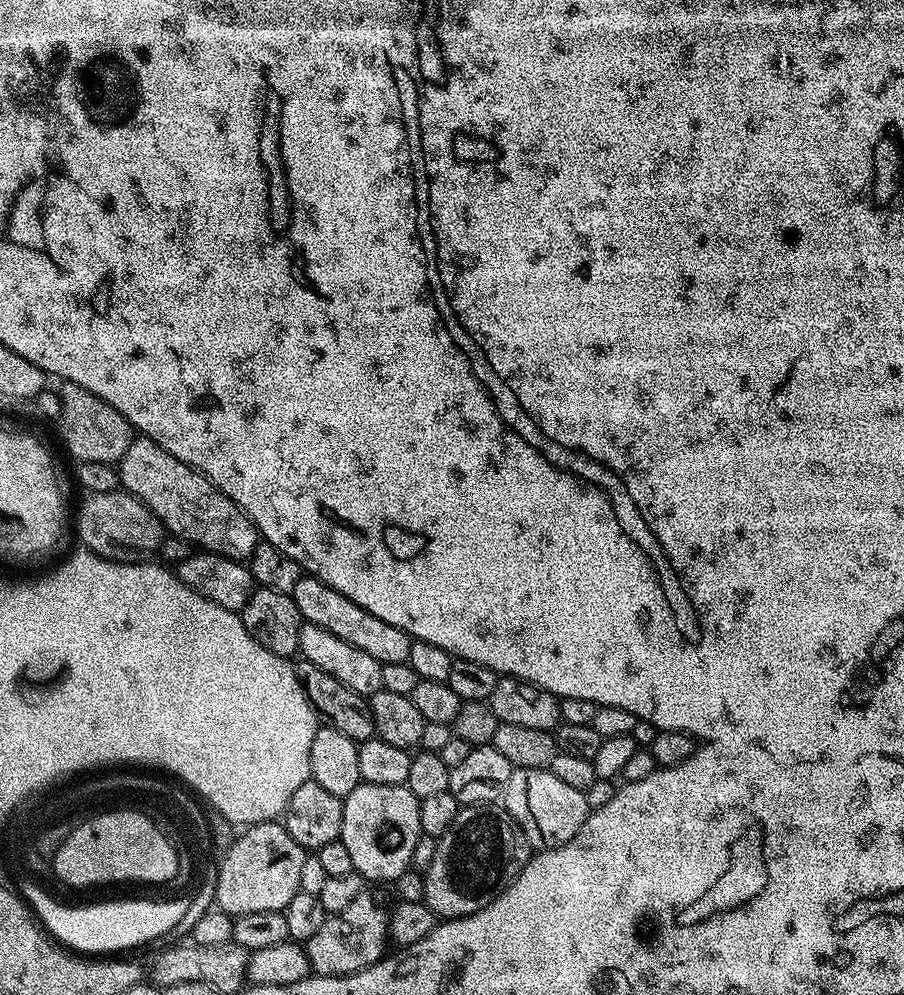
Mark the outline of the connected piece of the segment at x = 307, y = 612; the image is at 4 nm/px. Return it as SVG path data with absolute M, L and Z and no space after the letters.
M304 574L290 593L292 601L298 606L301 621L322 626L322 630L330 630L342 642L350 642L350 646L358 646L358 650L366 650L366 654L378 658L380 664L390 662L408 662L410 646L413 639L407 636L398 626L390 626L390 622L382 622L382 618L374 618L370 610L362 610L358 602L350 602L346 594L338 594L330 586L326 586L318 578Z

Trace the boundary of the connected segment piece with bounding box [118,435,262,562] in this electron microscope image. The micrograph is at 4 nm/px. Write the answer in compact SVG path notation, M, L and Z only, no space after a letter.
M137 435L118 462L119 487L138 498L160 519L167 535L182 538L201 552L213 552L231 560L246 562L262 537L252 519L201 472L174 458L158 442Z

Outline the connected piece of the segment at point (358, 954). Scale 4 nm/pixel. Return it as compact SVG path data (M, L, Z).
M365 890L358 894L346 910L331 913L328 920L322 922L322 930L306 941L313 973L318 976L353 976L383 960L390 948L388 923L391 920L390 903L382 893Z

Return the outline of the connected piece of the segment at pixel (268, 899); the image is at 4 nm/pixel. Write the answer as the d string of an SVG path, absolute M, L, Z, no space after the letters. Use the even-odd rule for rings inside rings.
M280 822L253 824L241 832L244 833L229 846L224 861L223 858L219 861L215 907L233 918L258 910L283 912L290 898L300 891L306 850L290 838Z

